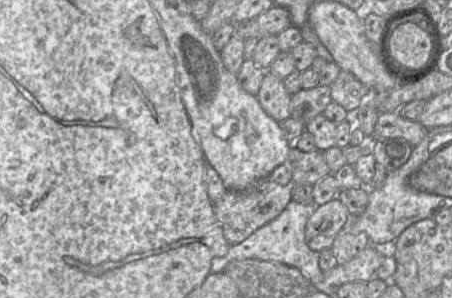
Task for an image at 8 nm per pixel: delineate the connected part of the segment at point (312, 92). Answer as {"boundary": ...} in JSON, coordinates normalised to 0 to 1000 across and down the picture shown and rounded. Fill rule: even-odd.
{"boundary":[[[706,285],[684,302],[666,299],[644,326],[642,389],[677,419],[712,383],[730,342],[730,292]]]}

